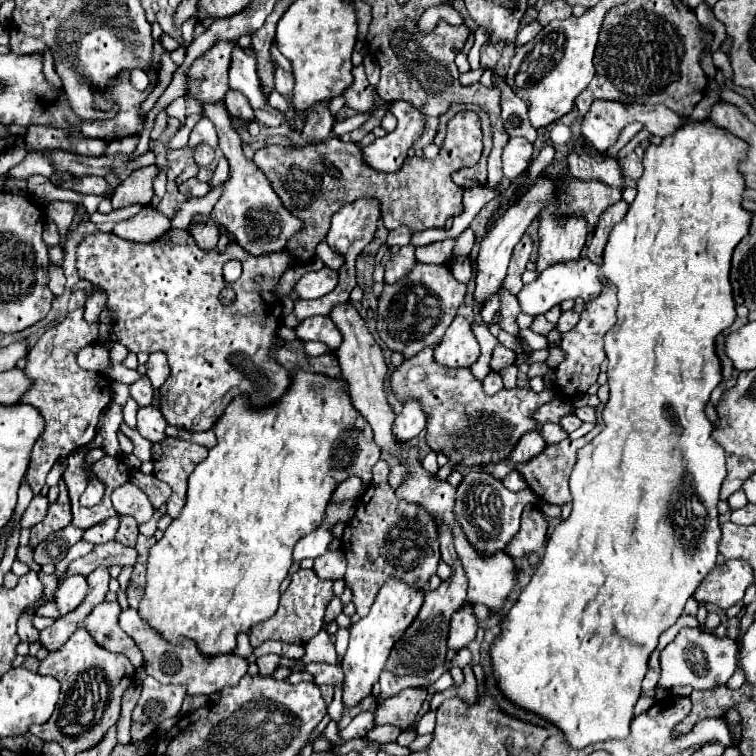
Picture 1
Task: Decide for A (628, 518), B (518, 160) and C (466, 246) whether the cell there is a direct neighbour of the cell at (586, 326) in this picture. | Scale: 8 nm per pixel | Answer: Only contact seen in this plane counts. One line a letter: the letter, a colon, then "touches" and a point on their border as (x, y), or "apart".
A: touches (615, 313)
B: apart
C: apart

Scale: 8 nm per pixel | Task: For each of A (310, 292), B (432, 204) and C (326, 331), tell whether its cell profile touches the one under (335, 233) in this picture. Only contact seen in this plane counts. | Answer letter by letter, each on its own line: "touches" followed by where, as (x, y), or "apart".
A: touches (323, 295)
B: touches (352, 202)
C: touches (314, 315)

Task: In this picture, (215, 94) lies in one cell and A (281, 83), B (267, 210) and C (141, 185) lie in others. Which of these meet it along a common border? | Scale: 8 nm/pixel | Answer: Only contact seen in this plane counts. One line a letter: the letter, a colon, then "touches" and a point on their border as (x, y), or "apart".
A: apart
B: touches (212, 102)
C: apart

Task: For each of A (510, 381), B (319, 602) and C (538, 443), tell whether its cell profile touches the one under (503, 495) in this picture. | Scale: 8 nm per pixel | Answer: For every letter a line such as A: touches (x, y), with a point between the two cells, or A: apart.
A: apart
B: apart
C: apart

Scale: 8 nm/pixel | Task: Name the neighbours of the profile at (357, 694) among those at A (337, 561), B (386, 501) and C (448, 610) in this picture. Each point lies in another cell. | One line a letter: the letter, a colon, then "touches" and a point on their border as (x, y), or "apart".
A: apart
B: touches (385, 583)
C: touches (405, 631)

